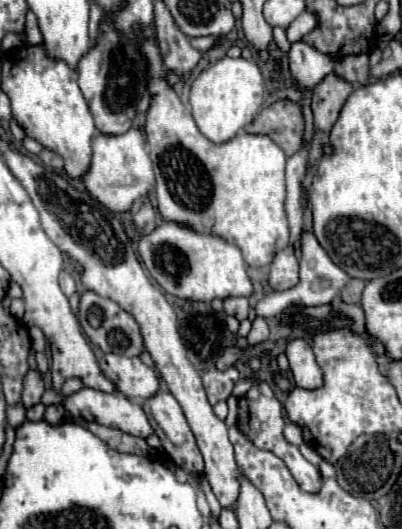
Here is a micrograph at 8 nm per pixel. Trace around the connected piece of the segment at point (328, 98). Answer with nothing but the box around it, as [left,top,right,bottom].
[312,72,354,130]

